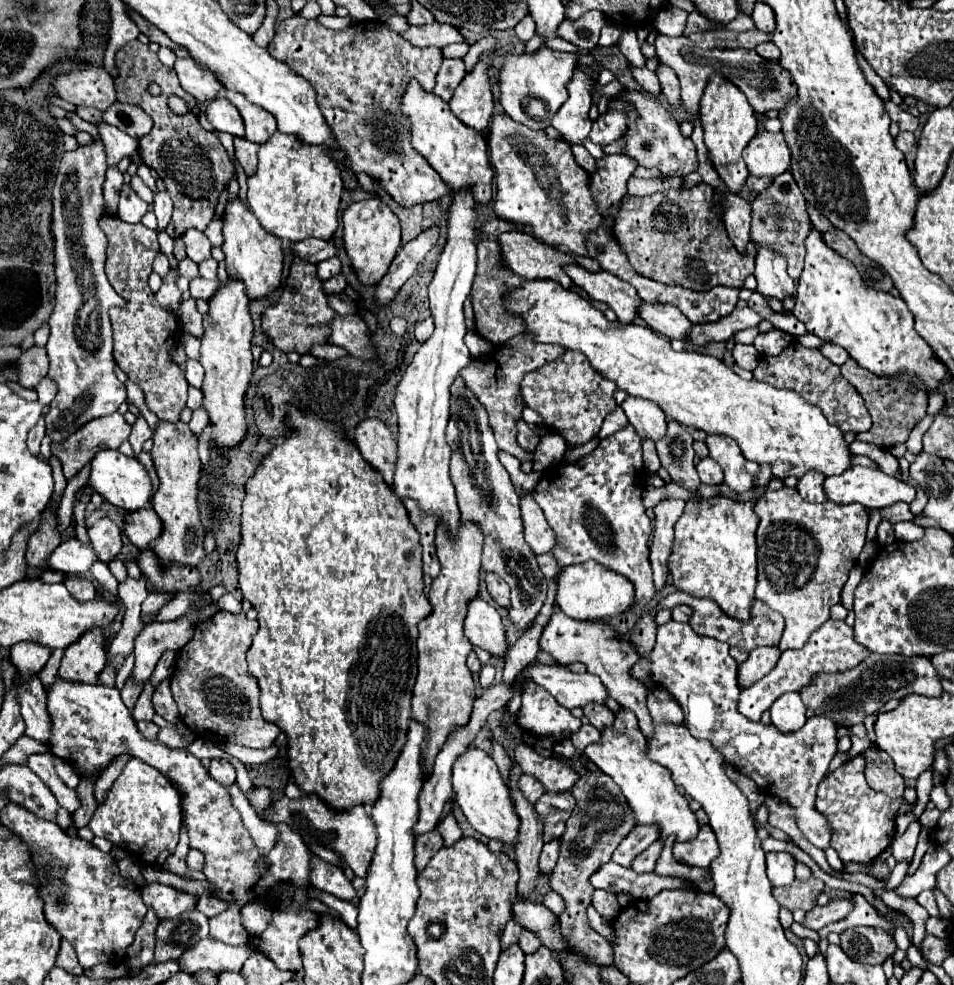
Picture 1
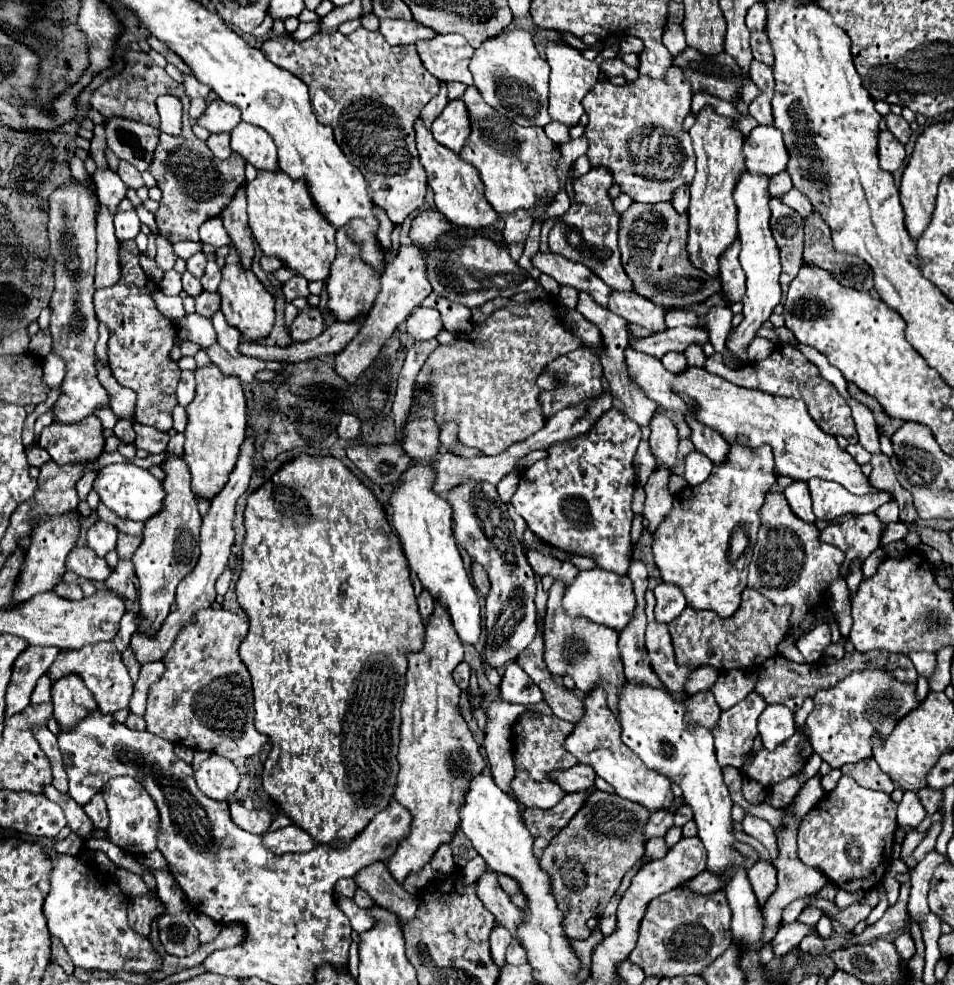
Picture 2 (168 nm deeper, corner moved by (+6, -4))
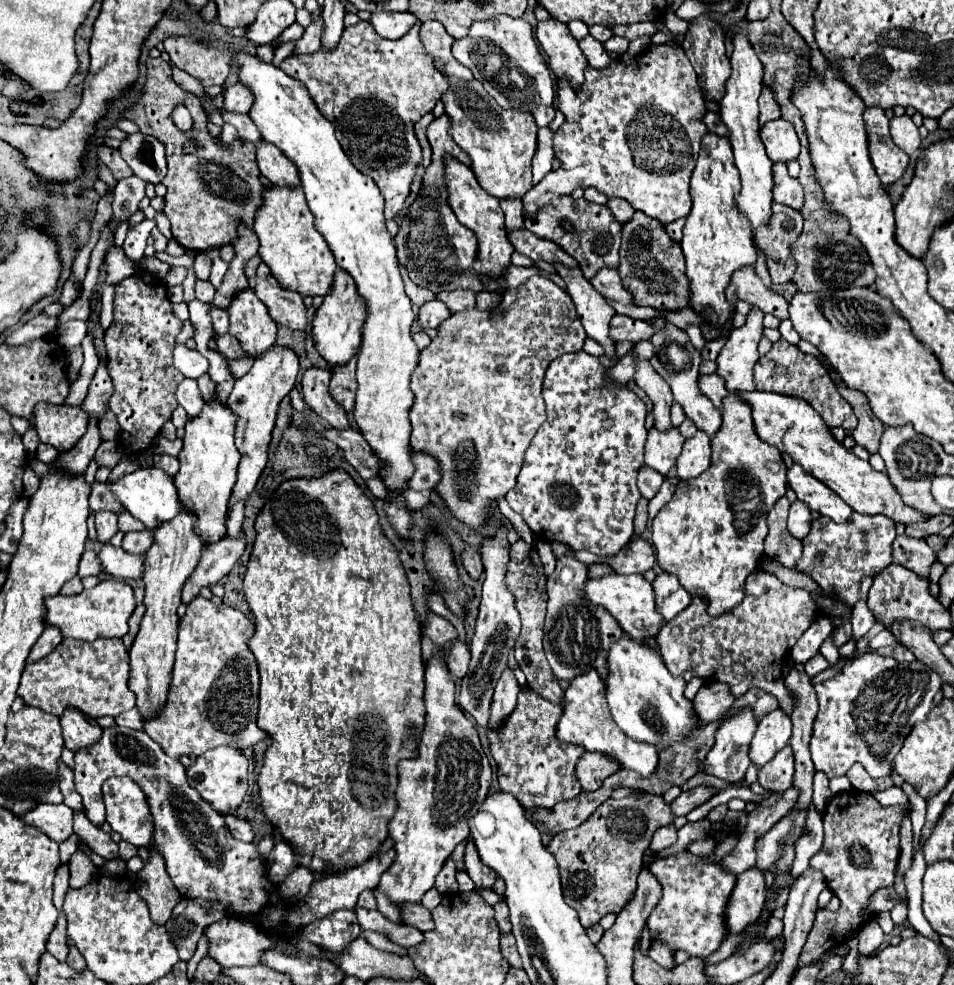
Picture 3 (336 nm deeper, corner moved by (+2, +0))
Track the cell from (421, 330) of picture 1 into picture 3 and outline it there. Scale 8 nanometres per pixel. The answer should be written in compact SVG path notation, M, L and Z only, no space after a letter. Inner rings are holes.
M430 300L430 302L426 302L424 306L420 306L418 324L420 324L422 330L438 328L448 316L450 316L450 310L446 308L444 302L440 302L440 300Z

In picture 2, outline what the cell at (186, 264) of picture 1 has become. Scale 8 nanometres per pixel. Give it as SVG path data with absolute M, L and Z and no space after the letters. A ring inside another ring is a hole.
M190 272L182 274L182 288L188 296L198 296L202 292L202 284L198 278L194 278Z

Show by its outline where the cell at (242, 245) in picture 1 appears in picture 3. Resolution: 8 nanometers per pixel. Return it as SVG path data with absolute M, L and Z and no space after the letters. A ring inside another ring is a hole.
M252 288L240 290L232 296L228 314L230 334L240 340L250 356L258 356L274 346L276 322L270 318L266 304L260 302Z

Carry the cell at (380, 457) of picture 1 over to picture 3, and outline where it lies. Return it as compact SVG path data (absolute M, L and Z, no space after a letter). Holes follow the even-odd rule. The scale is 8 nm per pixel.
M322 368L306 370L302 378L302 396L306 404L314 408L316 414L320 414L326 422L330 422L332 428L348 430L350 428L348 412L340 408L340 404L330 396L328 382L330 382L328 370L322 370Z

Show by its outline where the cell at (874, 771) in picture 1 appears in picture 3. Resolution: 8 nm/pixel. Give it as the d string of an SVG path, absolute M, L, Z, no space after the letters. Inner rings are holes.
M854 764L846 772L846 776L852 782L852 788L860 790L860 792L876 792L876 790L886 790L886 788L894 786L894 782L892 782L890 776L884 776L884 778L878 778L878 780L874 780L872 776L868 776L868 772L864 770L862 764Z

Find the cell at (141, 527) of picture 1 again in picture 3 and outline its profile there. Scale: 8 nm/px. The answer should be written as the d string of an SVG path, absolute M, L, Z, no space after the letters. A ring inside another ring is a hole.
M98 482L92 484L90 508L94 512L100 512L100 510L108 510L108 512L114 512L114 514L122 512L122 504L110 494L110 488L106 484L98 484Z

